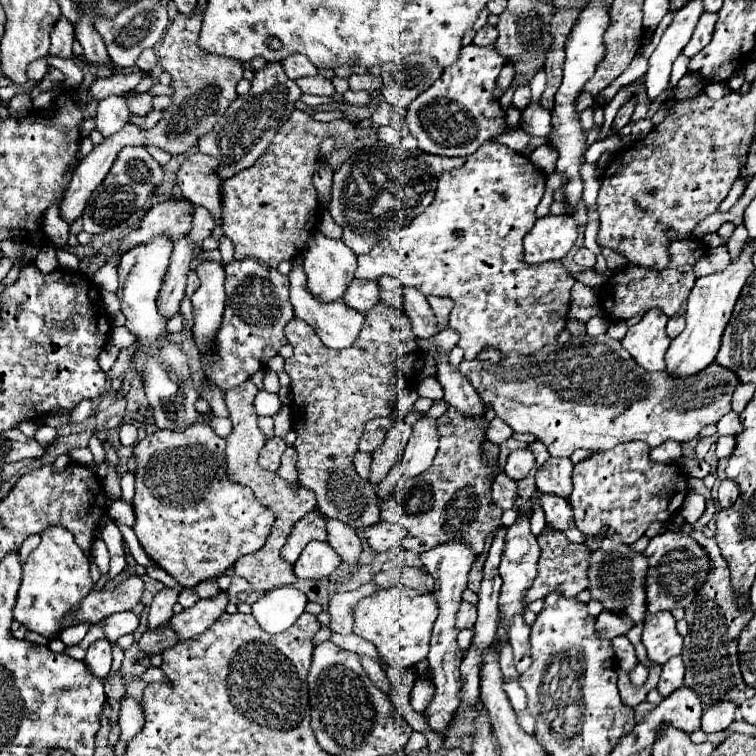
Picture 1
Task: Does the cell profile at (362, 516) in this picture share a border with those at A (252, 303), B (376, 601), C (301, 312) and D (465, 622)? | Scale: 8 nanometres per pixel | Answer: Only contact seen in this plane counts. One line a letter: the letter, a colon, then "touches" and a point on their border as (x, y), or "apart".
A: touches (284, 330)
B: apart
C: touches (321, 339)
D: apart

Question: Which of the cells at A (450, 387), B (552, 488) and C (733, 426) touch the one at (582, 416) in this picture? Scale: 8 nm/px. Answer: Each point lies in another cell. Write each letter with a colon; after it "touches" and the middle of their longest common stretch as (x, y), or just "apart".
A: touches (472, 385)
B: touches (560, 456)
C: touches (722, 416)

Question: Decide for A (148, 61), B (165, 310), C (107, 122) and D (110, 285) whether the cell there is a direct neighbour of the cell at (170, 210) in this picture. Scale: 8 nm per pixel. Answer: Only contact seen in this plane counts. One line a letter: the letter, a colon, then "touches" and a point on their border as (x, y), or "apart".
A: apart
B: touches (180, 238)
C: apart
D: touches (117, 253)

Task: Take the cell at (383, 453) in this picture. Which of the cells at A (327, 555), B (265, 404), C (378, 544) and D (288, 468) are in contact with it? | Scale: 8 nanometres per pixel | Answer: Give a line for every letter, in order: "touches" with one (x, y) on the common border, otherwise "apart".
A: apart
B: apart
C: apart
D: apart

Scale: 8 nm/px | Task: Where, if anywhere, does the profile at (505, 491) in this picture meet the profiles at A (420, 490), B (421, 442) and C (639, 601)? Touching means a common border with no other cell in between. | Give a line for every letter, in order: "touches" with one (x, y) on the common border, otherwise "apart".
A: touches (491, 495)
B: apart
C: apart

